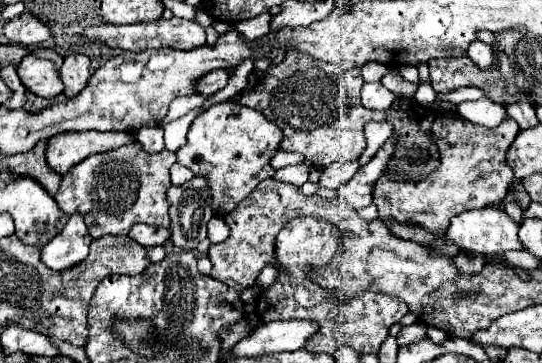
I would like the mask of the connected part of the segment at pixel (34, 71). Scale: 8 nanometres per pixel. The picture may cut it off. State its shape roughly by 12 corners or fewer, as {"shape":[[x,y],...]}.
{"shape":[[54,49],[30,53],[18,65],[22,85],[34,95],[64,91],[62,57]]}

